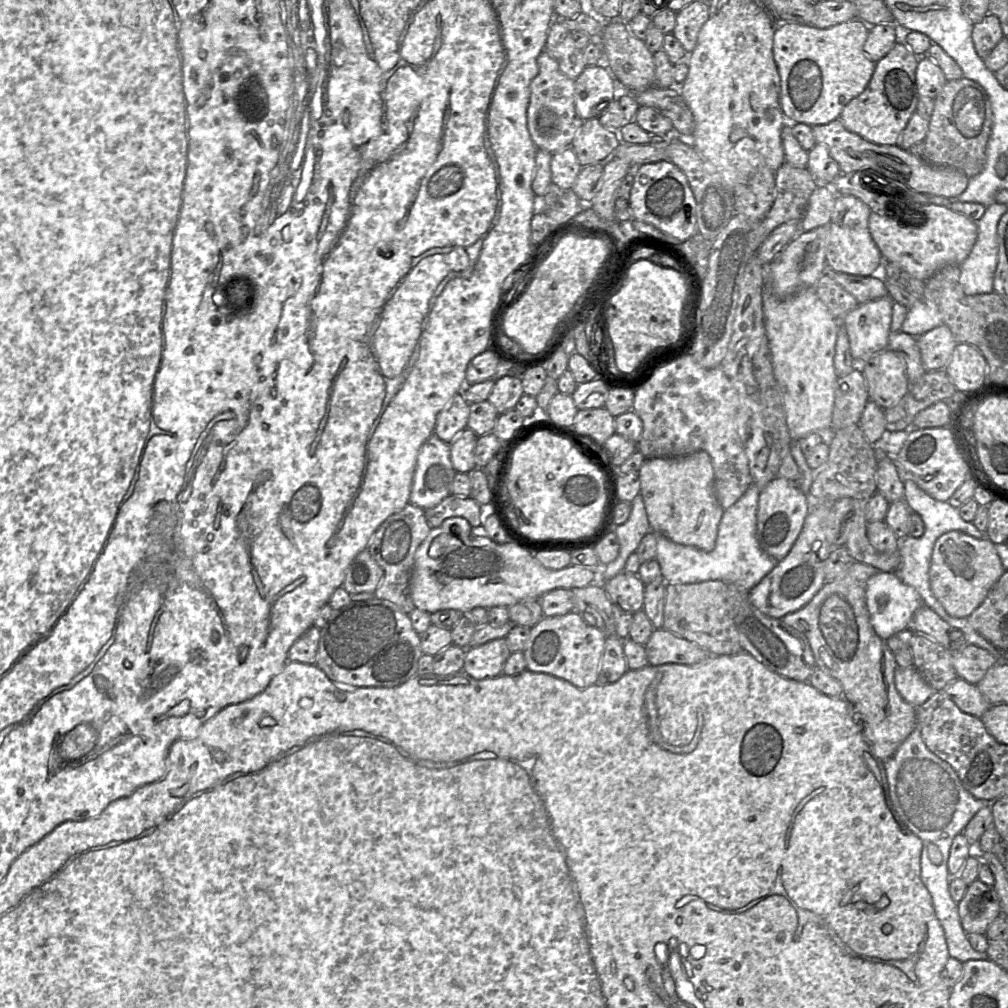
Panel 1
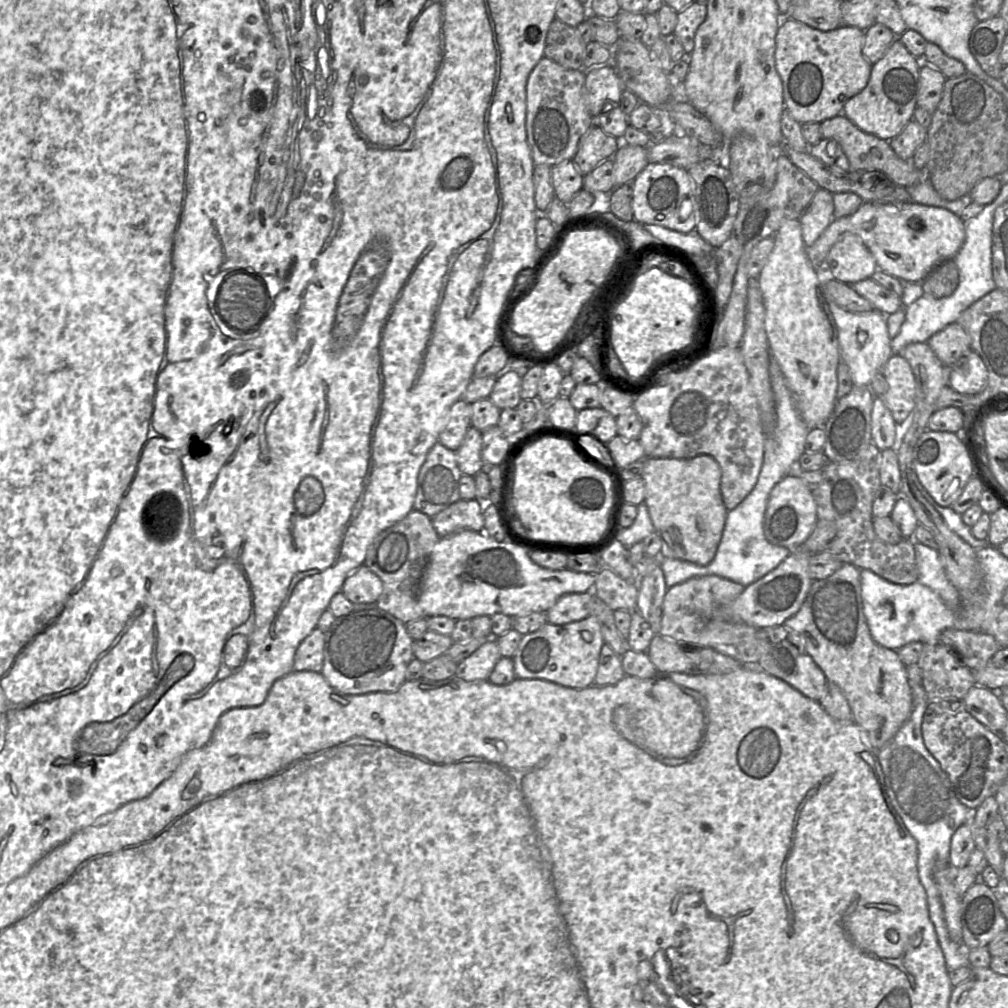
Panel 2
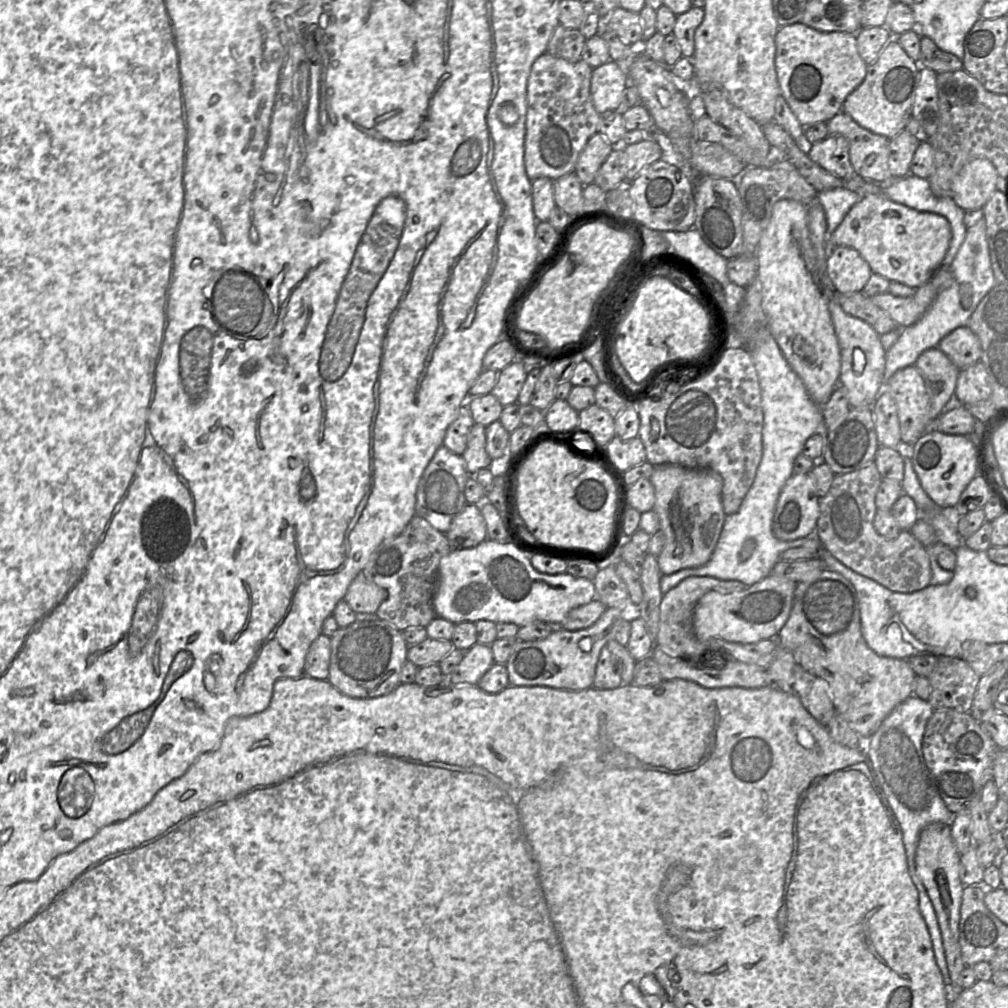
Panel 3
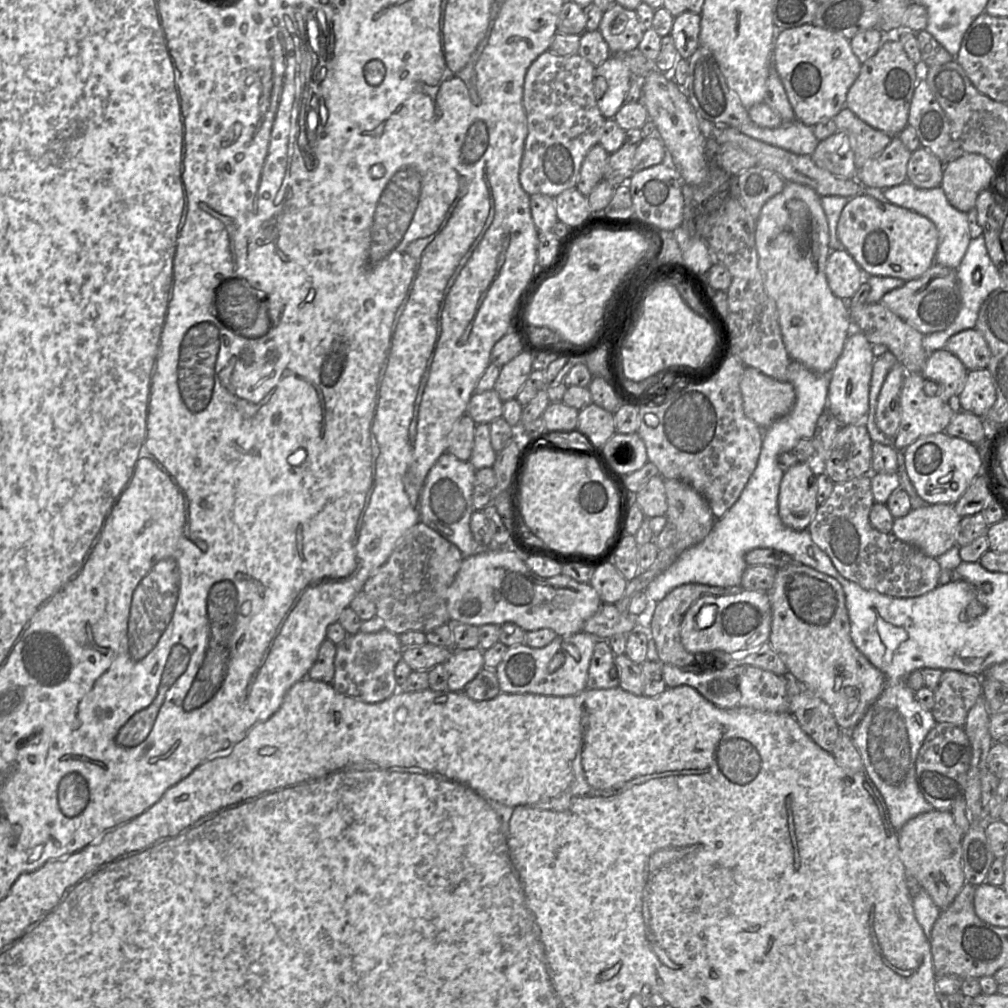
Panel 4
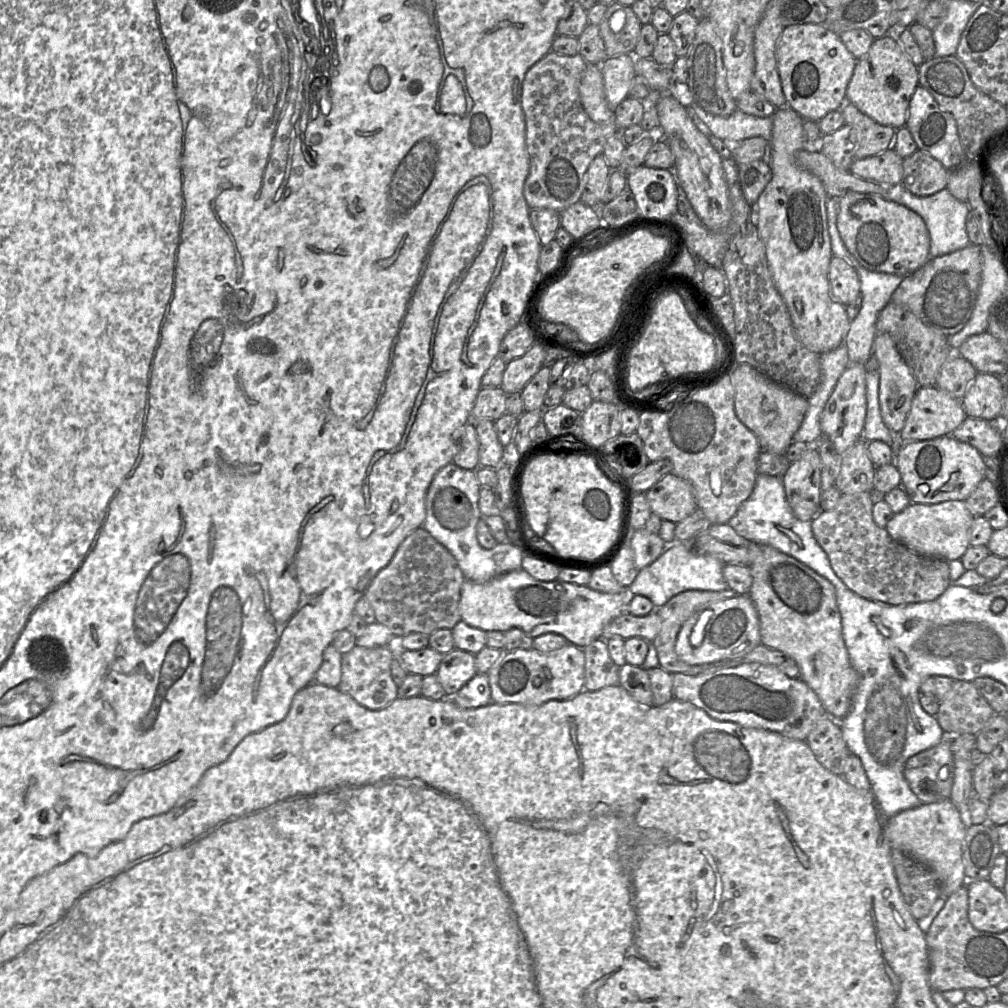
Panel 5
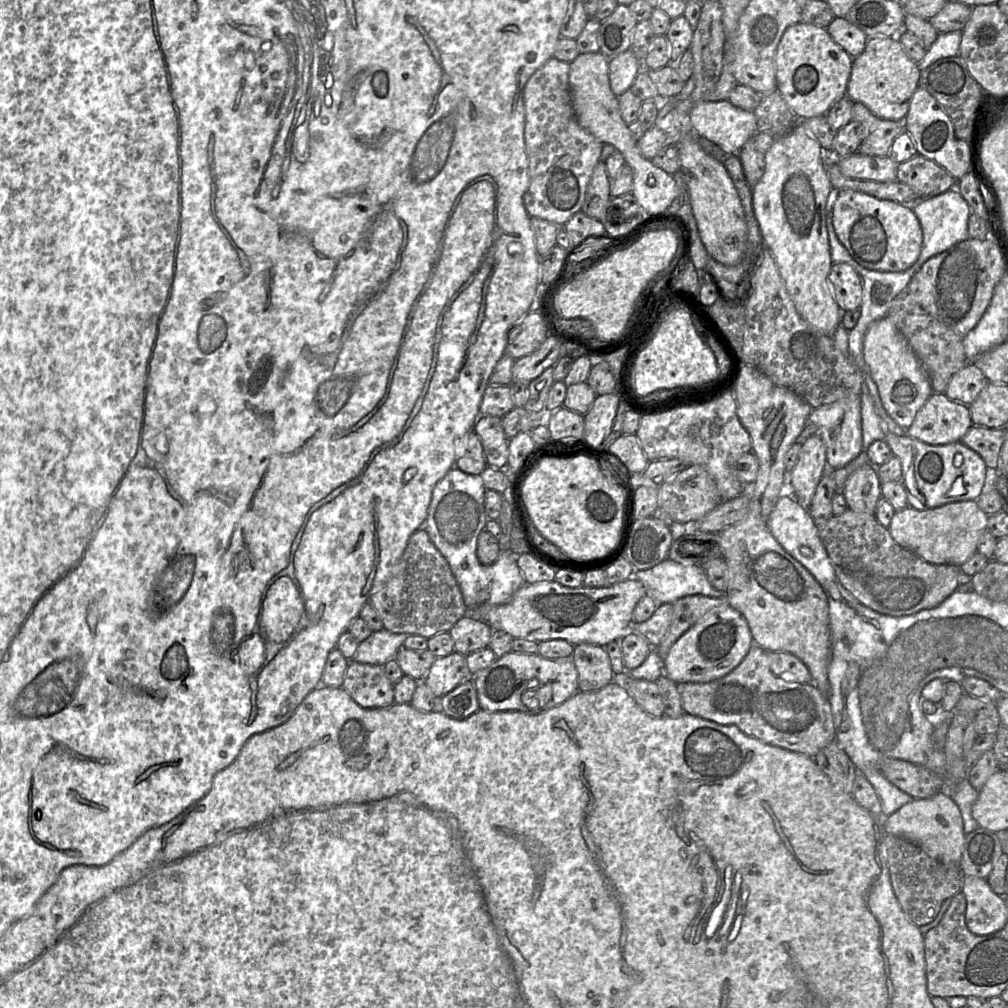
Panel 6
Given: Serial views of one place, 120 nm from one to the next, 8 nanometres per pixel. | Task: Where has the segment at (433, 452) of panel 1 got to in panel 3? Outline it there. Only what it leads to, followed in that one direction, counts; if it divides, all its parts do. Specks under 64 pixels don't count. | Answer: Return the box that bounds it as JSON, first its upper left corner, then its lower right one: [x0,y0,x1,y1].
[416,445,470,533]

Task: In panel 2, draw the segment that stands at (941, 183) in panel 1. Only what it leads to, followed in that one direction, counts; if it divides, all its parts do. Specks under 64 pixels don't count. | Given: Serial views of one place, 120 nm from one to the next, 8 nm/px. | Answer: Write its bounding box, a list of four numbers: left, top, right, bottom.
[820,114,926,187]

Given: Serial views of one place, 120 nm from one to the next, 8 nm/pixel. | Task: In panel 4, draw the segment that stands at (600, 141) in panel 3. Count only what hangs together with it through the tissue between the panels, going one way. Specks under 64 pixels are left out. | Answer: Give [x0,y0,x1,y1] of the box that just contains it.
[576,144,610,197]

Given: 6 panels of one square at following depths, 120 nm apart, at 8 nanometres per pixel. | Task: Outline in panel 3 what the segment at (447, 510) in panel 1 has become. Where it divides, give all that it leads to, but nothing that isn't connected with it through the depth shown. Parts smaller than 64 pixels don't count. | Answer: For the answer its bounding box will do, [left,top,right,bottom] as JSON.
[445,503,488,549]

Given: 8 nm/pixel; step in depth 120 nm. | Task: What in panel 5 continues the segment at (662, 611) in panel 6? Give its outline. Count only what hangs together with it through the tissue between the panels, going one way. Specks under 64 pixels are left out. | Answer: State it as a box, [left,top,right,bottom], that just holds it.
[602,611,661,642]

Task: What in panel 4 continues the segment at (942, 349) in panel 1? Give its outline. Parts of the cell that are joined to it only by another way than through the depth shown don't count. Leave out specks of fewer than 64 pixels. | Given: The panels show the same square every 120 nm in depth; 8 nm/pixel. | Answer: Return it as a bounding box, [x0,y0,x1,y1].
[945,328,991,371]

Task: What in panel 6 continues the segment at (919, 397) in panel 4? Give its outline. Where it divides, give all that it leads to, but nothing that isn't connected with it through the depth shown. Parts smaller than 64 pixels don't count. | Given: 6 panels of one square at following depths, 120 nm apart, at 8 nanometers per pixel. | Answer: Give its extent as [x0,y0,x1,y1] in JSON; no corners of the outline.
[907,392,972,445]

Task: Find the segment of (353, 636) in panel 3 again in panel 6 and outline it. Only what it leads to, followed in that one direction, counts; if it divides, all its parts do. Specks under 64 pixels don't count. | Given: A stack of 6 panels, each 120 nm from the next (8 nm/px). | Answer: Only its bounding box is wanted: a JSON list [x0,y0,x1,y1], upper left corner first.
[341,660,394,709]

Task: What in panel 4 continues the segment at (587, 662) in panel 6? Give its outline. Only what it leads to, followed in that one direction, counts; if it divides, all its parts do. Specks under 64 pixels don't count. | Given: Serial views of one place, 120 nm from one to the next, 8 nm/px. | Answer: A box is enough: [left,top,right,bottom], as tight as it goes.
[586,639,618,689]

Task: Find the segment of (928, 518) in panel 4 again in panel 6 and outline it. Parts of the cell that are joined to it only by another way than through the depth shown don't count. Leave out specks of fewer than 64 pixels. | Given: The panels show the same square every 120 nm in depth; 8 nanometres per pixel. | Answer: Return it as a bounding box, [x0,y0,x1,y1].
[888,500,988,566]

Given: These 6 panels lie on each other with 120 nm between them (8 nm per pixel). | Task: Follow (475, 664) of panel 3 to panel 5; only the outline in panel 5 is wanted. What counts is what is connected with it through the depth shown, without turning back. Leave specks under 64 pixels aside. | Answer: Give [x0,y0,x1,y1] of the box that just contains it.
[436,648,475,695]

